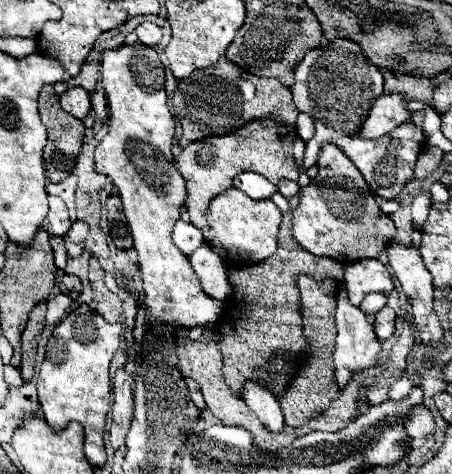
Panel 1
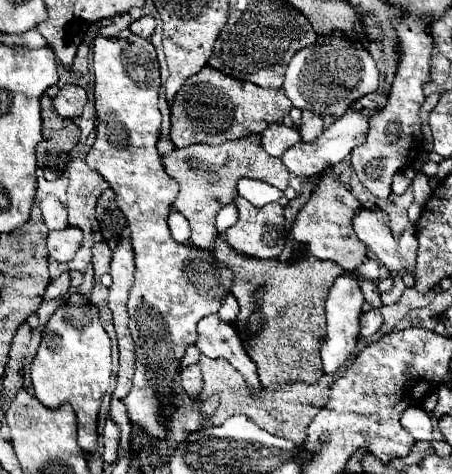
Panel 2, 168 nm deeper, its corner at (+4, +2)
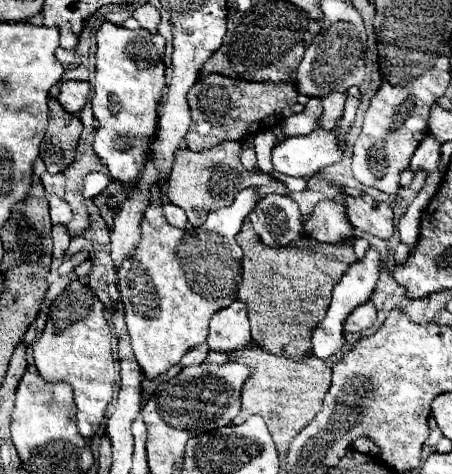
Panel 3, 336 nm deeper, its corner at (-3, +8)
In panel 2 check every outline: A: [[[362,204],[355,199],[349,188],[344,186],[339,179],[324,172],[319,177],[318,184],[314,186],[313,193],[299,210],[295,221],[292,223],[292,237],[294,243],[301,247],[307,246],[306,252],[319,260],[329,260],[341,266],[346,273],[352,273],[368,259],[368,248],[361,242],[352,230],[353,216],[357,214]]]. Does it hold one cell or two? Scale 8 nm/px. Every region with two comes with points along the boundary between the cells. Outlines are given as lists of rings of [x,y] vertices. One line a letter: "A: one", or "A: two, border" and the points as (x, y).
A: one

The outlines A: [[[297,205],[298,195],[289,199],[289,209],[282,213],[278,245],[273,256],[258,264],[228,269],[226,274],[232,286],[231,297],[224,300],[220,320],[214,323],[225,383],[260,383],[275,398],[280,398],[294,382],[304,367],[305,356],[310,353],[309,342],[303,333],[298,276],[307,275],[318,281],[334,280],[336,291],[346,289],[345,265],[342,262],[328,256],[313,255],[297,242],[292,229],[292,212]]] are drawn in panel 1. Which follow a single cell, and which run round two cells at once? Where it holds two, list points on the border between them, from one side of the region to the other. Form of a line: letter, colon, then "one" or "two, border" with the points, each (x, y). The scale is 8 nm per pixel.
A: one

